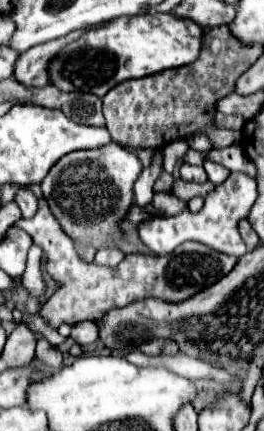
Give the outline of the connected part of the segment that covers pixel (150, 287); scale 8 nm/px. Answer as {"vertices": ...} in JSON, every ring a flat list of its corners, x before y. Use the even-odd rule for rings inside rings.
{"vertices":[[39,199,39,211,31,219,19,219,17,227,25,229,33,243,43,247,47,257,47,273,61,281,61,287,43,303,37,311,39,317,47,321,49,327,57,329,63,323,77,323,77,321,95,321,105,311,113,307,129,305,131,301,139,301,145,297,159,297,165,301,183,301,207,285,213,285,221,277,225,277,235,267,235,257,209,249,207,245,199,243,183,243,173,253,157,257,157,255,127,255,113,271,113,267,87,263,81,259,73,247,69,235,61,229,59,221,51,215,51,209,45,199]]}

